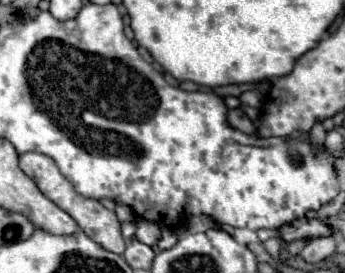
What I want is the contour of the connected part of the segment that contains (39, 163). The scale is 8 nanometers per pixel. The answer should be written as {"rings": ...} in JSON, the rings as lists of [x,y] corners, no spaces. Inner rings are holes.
{"rings":[[[26,152],[26,154],[20,156],[20,168],[22,168],[22,172],[24,172],[26,176],[30,176],[30,178],[36,182],[38,190],[40,190],[46,198],[50,198],[58,208],[62,208],[64,212],[68,212],[68,214],[76,220],[76,224],[80,226],[80,230],[82,230],[84,234],[88,234],[94,242],[98,242],[102,248],[106,248],[106,250],[110,250],[110,252],[116,252],[116,254],[122,254],[122,252],[124,252],[126,246],[124,246],[124,238],[122,238],[120,222],[118,222],[116,214],[114,214],[112,210],[104,208],[98,200],[80,196],[80,194],[74,190],[74,186],[62,176],[62,172],[58,170],[58,166],[56,166],[56,162],[54,162],[52,158],[44,156],[44,154],[36,154],[36,152]]]}

